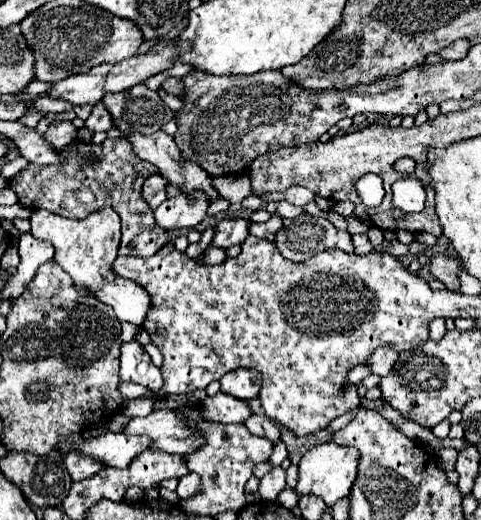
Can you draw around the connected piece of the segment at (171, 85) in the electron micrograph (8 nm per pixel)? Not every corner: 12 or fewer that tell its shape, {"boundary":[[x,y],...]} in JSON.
{"boundary":[[171,76],[163,82],[167,94],[185,98],[183,78]]}

